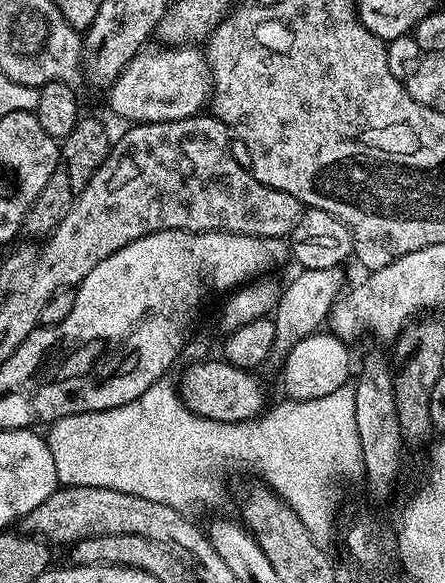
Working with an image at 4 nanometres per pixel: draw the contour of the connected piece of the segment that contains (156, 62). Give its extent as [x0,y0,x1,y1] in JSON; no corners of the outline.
[107,44,213,124]

